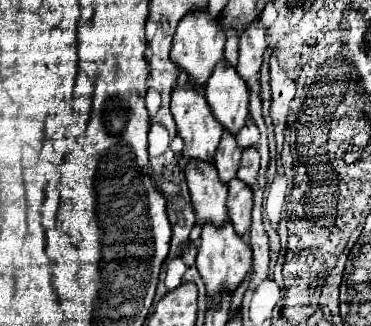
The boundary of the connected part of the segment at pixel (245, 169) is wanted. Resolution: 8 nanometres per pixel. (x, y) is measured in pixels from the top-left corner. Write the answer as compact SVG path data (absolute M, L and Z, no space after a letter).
M256 148L244 150L242 152L242 164L240 164L240 170L238 170L236 178L252 188L256 184L258 170L260 170L260 154L258 154L258 150Z

